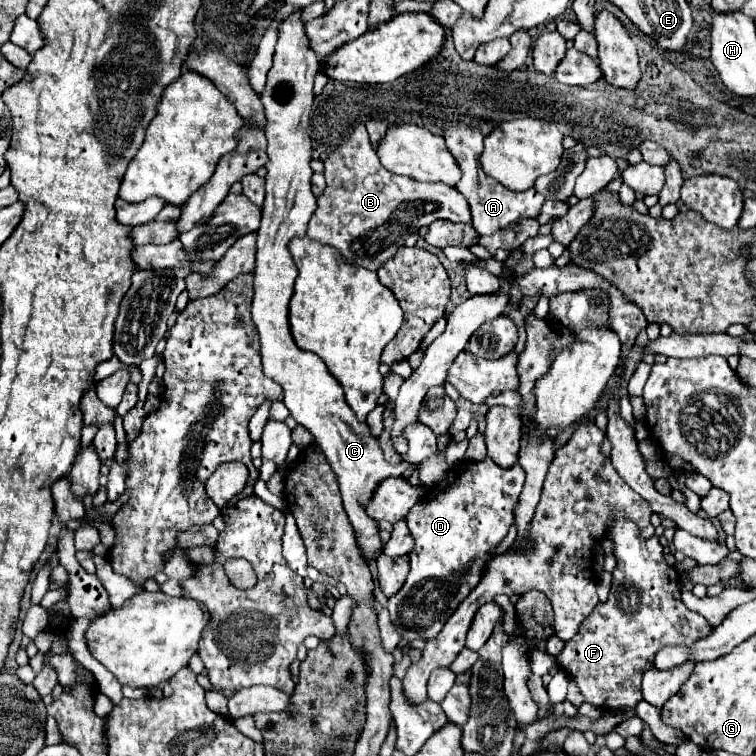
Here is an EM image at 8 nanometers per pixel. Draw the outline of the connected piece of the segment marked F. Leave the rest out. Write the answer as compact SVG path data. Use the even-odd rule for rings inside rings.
M613 512L613 522L607 532L607 538L613 542L613 556L617 558L617 566L613 570L613 584L609 592L609 600L597 604L593 612L583 620L575 638L565 642L561 654L555 656L557 664L567 670L567 674L577 682L581 694L589 704L595 704L601 710L615 710L621 706L637 706L641 700L641 676L645 670L653 668L653 656L663 646L673 644L693 644L695 640L709 636L711 626L709 622L685 608L681 602L681 588L679 588L679 574L671 568L663 558L663 546L659 538L653 536L649 540L641 538L641 530L629 522L621 512Z

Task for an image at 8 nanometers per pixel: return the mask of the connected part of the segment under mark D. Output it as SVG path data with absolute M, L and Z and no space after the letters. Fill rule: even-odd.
M485 458L481 462L463 460L457 464L457 468L449 470L443 482L431 488L427 496L415 504L415 508L407 516L407 528L415 542L413 550L409 552L411 570L405 586L395 596L389 598L389 606L387 606L391 614L391 622L397 624L397 630L401 634L411 630L417 634L415 638L421 638L419 628L441 630L447 618L463 602L463 598L479 584L483 564L489 558L489 550L495 548L507 536L507 530L513 524L513 508L517 506L517 498L521 494L523 482L525 482L525 472L517 464L513 468L501 468L491 458Z

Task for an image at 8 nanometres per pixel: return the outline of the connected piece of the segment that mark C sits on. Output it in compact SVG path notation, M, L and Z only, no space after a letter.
M301 12L291 14L281 22L279 40L273 56L273 68L267 74L267 88L261 96L265 106L265 136L267 136L267 196L263 204L263 218L257 230L257 266L255 266L255 296L253 296L253 322L261 338L261 358L265 376L281 384L285 392L285 406L297 424L305 426L319 448L323 450L329 466L333 468L343 508L355 530L357 546L365 562L377 558L383 550L379 538L377 520L369 518L365 506L373 498L379 482L385 478L399 478L405 472L405 464L389 464L383 458L379 440L371 436L367 422L359 422L345 402L343 388L325 368L325 362L313 354L297 348L289 332L289 300L293 296L293 284L297 278L297 266L289 252L289 240L293 236L305 236L307 222L317 208L317 200L311 192L311 138L307 132L311 106L313 106L313 80L319 70L319 58L309 48L309 40L299 18Z

